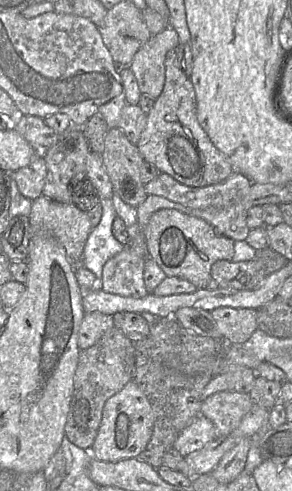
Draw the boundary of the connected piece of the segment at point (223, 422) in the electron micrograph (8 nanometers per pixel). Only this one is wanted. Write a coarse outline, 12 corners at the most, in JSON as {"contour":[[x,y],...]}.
{"contour":[[221,391],[200,415],[215,437],[238,427],[252,405],[249,393]]}

